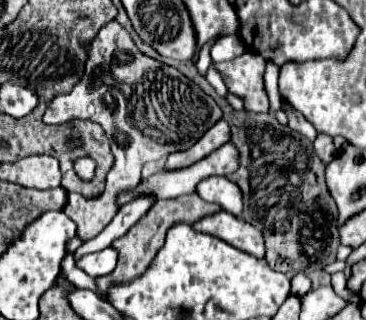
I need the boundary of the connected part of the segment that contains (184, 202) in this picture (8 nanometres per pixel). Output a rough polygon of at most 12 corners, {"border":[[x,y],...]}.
{"border":[[198,193],[154,201],[130,233],[114,241],[118,265],[96,283],[140,277],[174,223],[194,223],[222,207]]}

